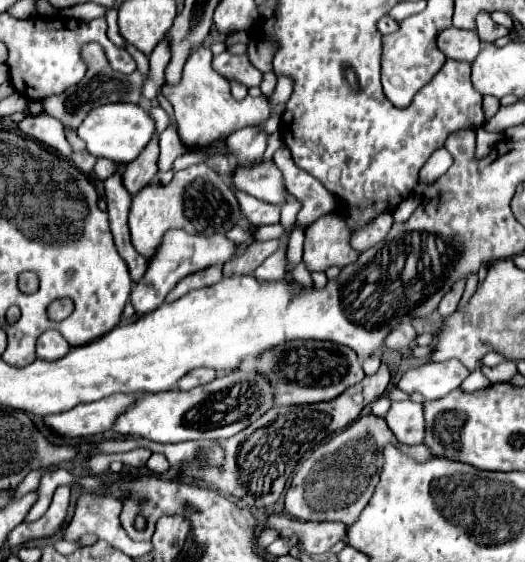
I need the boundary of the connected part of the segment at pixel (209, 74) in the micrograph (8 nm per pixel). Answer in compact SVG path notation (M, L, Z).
M203 45L195 47L183 65L181 81L175 85L165 83L161 89L165 99L175 109L175 119L177 119L181 141L193 149L203 149L221 135L227 137L229 133L233 133L241 127L265 121L269 117L269 103L267 103L265 95L261 95L261 97L247 95L243 101L235 101L231 97L229 83L225 81L225 77L221 77L217 71L213 71L211 57L213 57L211 49L207 49Z

